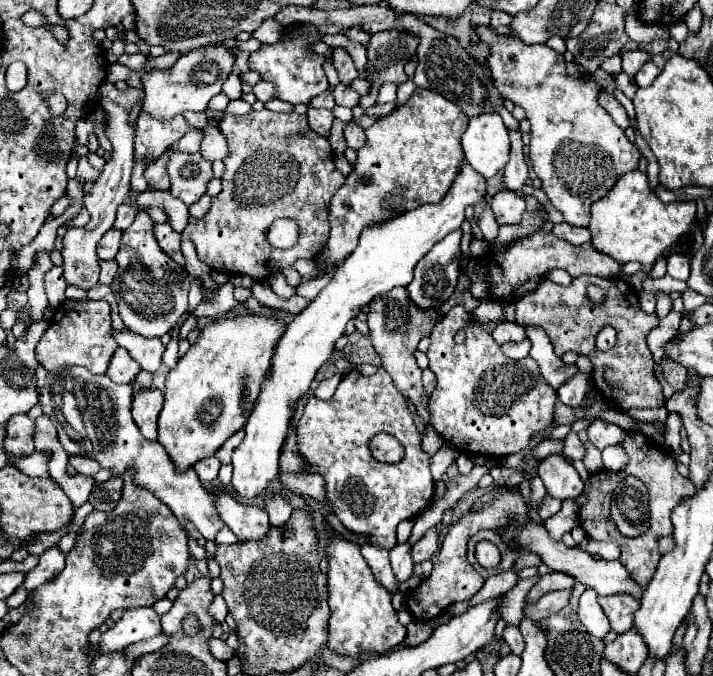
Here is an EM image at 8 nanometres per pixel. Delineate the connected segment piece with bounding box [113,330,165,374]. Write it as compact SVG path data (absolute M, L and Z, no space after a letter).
M129 330L119 332L119 334L115 332L113 338L141 364L143 370L151 374L157 372L157 368L161 366L161 356L165 352L165 346L161 344L159 338L143 338L139 334L131 334Z

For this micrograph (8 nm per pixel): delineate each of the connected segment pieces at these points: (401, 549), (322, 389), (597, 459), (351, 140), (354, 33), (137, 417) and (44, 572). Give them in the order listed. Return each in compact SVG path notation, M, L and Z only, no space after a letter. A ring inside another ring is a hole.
M397 544L393 550L389 550L389 560L391 560L391 568L397 576L399 582L405 582L411 574L413 574L413 560L411 560L411 544Z
M337 374L337 376L333 376L333 378L323 380L323 382L317 386L315 396L317 396L317 398L329 398L329 394L331 394L331 392L335 392L335 388L339 386L339 382L341 382L341 376L339 376L339 374Z
M587 429L578 432L581 441L585 444L586 455L583 459L587 471L591 474L597 473L603 469L601 451L595 448L587 438Z
M349 122L349 124L345 126L345 140L347 140L347 146L349 146L349 148L359 150L359 148L365 144L365 130L363 130L359 124Z
M359 26L349 28L349 30L345 32L345 36L349 38L349 42L363 44L363 46L367 46L367 44L369 44L369 40L371 40L371 34L369 34L369 32L365 32L365 30L363 30L363 28L359 28Z
M157 388L137 390L133 398L133 420L149 442L157 442L157 418L163 406L163 394Z
M51 546L47 552L43 552L39 556L39 564L25 576L25 588L31 592L39 584L55 578L55 574L59 574L63 570L65 558L67 558L67 554L61 552L59 546Z

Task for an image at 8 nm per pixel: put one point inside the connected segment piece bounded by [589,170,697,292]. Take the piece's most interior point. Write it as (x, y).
(628, 223)

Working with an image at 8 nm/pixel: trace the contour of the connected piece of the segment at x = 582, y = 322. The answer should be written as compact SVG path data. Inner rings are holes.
M577 276L573 278L573 282L569 286L559 286L551 280L543 280L533 292L521 296L517 302L517 322L523 326L539 326L547 332L547 336L551 338L551 344L555 348L555 354L565 354L569 350L577 352L577 354L587 356L593 362L593 384L599 390L599 394L609 400L611 404L615 404L617 408L657 408L663 406L663 388L661 384L655 380L653 374L653 360L651 360L651 350L647 348L645 336L651 328L657 326L659 318L655 314L645 314L639 306L639 296L637 292L621 278L597 278L597 276ZM589 284L597 284L607 292L607 300L601 306L593 306L587 298L587 286ZM603 326L613 326L617 330L617 342L611 350L601 352L595 346L595 336Z

